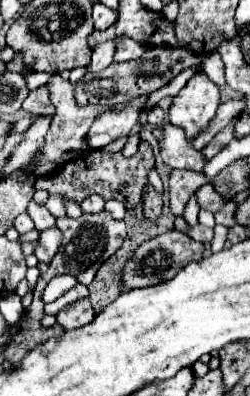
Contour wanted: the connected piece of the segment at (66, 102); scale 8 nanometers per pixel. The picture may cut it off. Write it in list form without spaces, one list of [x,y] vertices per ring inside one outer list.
[[[54,76],[50,82],[50,96],[52,96],[52,102],[56,106],[56,116],[52,118],[52,124],[50,124],[50,130],[48,130],[48,136],[46,136],[46,146],[42,148],[42,156],[40,158],[48,158],[52,162],[60,162],[60,156],[62,152],[70,152],[70,150],[88,150],[88,144],[84,142],[88,130],[92,128],[92,122],[104,114],[104,110],[100,110],[100,106],[90,106],[90,108],[78,108],[76,102],[74,102],[74,96],[72,96],[72,86],[68,84],[68,80],[64,80],[62,76]]]

